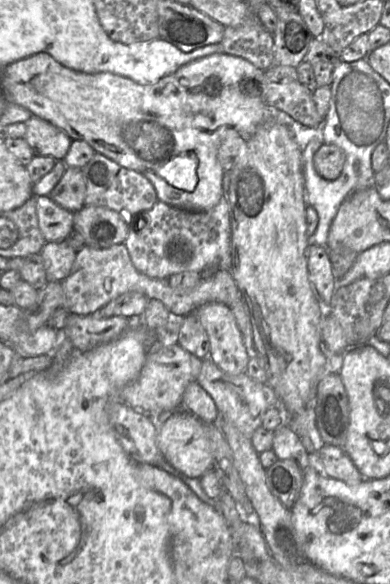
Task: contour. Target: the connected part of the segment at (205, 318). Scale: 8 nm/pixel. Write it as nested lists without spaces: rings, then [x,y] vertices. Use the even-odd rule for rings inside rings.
[[[208,302],[195,312],[209,337],[209,359],[227,374],[246,373],[249,357],[231,309],[223,303]]]

